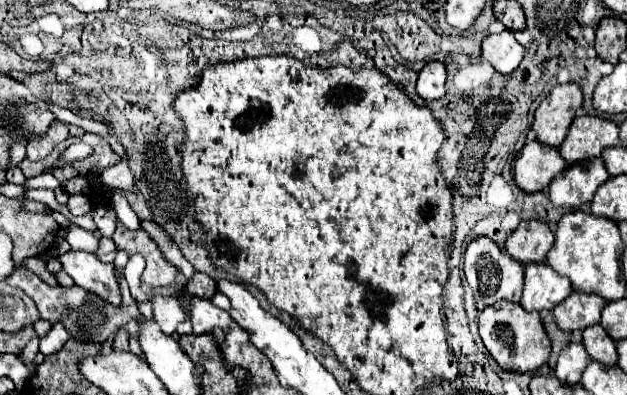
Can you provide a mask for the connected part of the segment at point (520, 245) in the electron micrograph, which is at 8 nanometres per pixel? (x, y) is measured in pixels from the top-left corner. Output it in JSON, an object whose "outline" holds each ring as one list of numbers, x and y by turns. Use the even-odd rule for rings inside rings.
{"outline":[[520,221,508,235,504,249,520,263,542,263,554,245,554,233,542,221]]}

